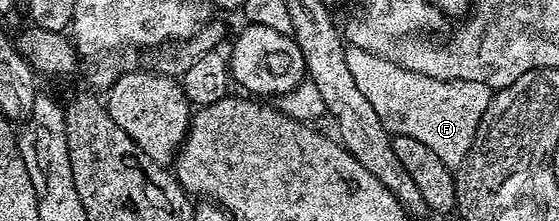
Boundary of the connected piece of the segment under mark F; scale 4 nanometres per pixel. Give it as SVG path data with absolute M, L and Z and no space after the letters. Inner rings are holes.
M356 46L347 48L347 66L355 85L370 103L373 116L382 122L389 134L416 139L429 147L449 168L460 167L489 109L494 96L492 90L477 81L440 81L411 72Z

